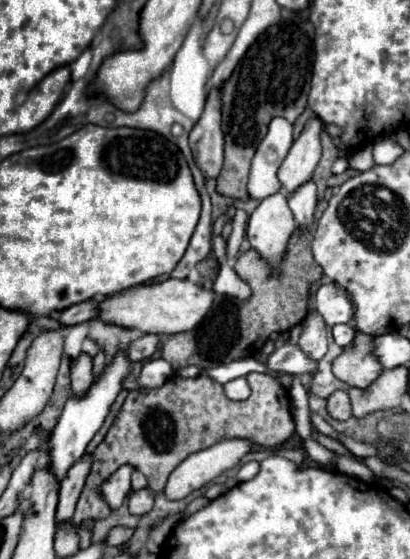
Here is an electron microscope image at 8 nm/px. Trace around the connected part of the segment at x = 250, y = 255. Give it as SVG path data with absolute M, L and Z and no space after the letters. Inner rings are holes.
M299 234L299 238L291 238L289 250L293 250L293 256L283 260L281 270L287 270L287 274L283 274L281 278L275 278L271 268L255 250L243 252L237 258L233 268L237 276L249 284L251 288L249 300L235 300L235 308L215 306L201 320L201 324L197 324L191 332L169 334L161 346L161 358L167 360L173 368L181 368L181 366L215 368L239 358L255 356L261 350L261 346L267 342L269 334L277 330L285 332L293 328L293 314L295 314L295 326L301 324L307 316L309 286L315 280L319 280L323 272L319 264L315 264L313 256L309 254L307 236ZM277 312L279 312L279 318L277 318Z

